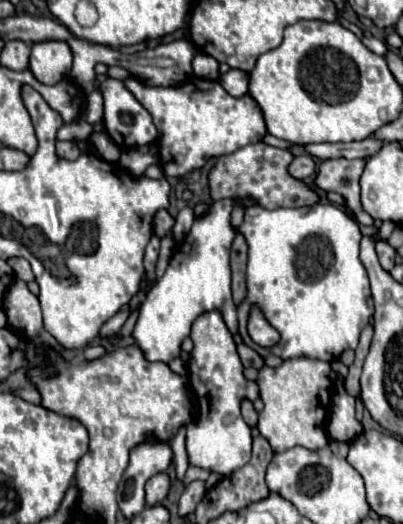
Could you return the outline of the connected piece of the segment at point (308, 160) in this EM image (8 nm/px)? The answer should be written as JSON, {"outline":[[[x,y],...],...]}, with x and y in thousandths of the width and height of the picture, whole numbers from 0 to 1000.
{"outline":[[[742,296],[722,307],[717,315],[717,330],[732,338],[732,342],[757,342],[767,334],[782,330],[782,307],[772,296]]]}

